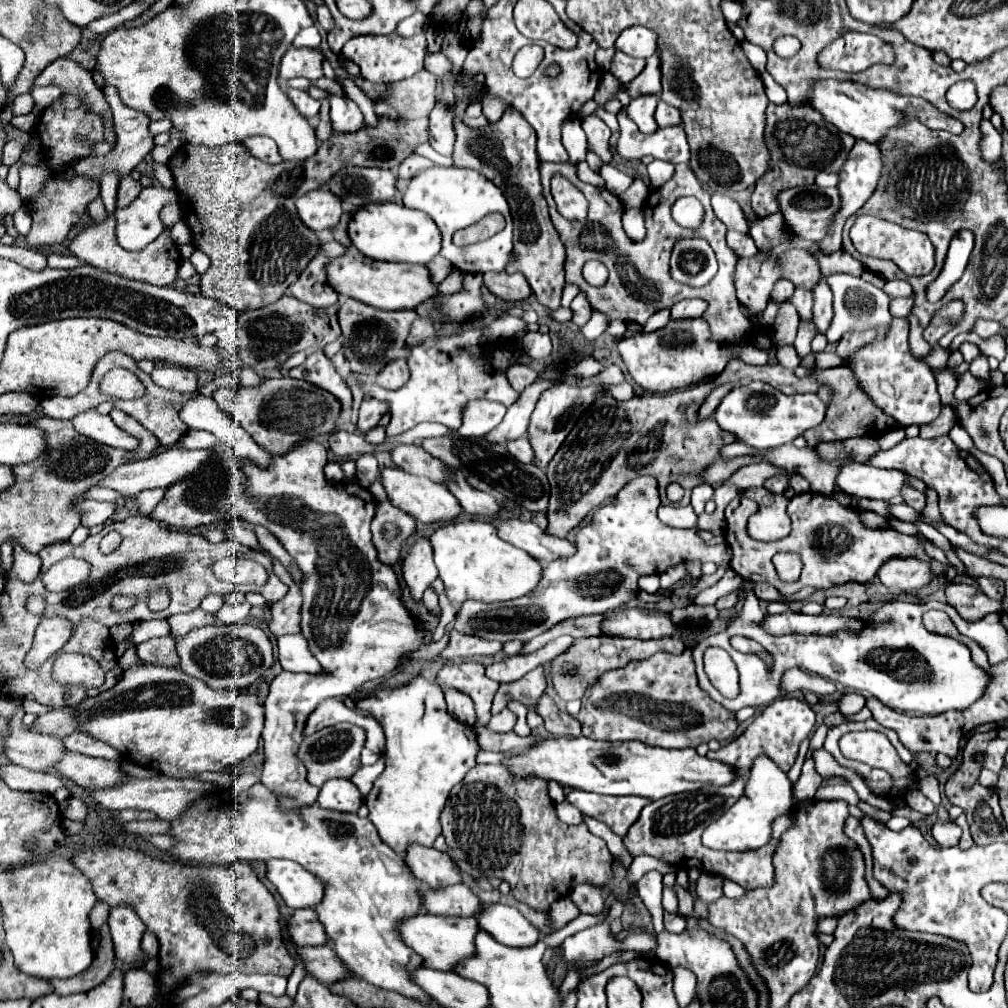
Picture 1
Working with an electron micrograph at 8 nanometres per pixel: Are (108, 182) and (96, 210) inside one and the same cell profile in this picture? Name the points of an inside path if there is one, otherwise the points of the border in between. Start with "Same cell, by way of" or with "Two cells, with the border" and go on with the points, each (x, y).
Two cells, with the border (99, 196), (102, 199), (102, 202), (104, 203), (108, 216)

